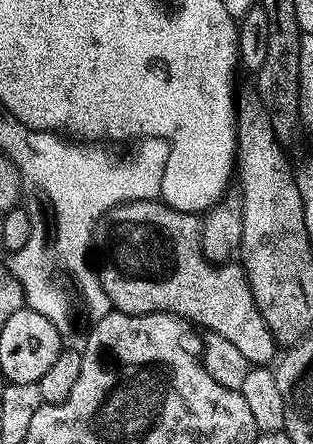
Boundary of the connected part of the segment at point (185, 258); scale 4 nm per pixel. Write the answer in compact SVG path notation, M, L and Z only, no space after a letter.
M161 200L124 202L101 219L95 231L95 258L101 261L96 263L96 276L114 311L122 314L175 314L198 327L206 326L204 329L208 333L223 336L223 340L235 344L254 367L261 368L274 361L279 347L271 336L271 328L267 328L267 320L263 320L255 304L245 267L214 264L205 259L201 251L201 218L198 215L179 212Z

